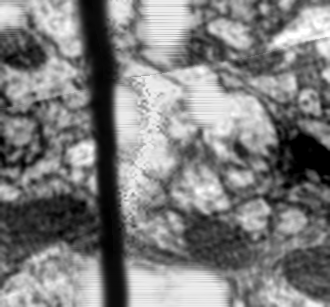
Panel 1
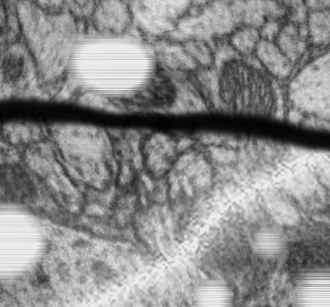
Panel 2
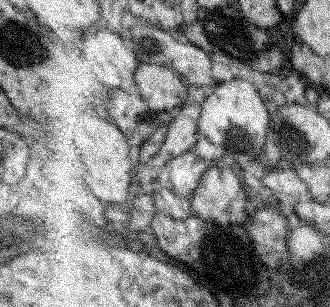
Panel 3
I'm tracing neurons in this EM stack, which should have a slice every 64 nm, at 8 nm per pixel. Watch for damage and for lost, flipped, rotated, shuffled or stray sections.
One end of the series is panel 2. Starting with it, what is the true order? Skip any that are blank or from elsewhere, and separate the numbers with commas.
2, 1, 3

